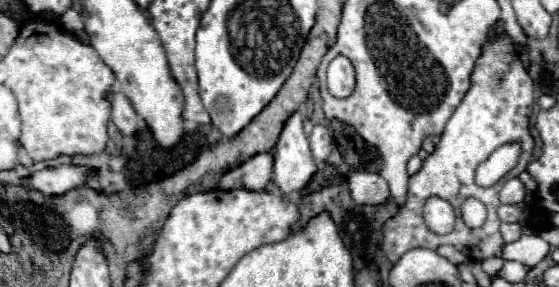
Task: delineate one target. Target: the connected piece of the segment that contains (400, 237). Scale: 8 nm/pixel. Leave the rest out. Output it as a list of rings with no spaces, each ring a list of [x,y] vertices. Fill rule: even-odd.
[[[502,22],[496,26],[494,34],[496,40],[488,42],[484,46],[482,56],[476,62],[474,74],[472,74],[472,88],[452,114],[452,118],[446,124],[446,130],[440,138],[438,148],[426,158],[422,170],[414,176],[410,176],[408,182],[408,202],[398,210],[398,214],[384,224],[384,238],[382,238],[382,250],[390,262],[398,262],[398,258],[412,250],[412,248],[430,248],[436,250],[440,244],[450,244],[462,254],[470,256],[470,260],[482,262],[488,258],[498,258],[502,256],[502,236],[500,236],[500,218],[496,214],[500,200],[498,192],[502,182],[494,184],[492,188],[482,188],[476,186],[474,182],[474,170],[480,162],[484,162],[498,146],[508,144],[508,142],[520,142],[522,144],[522,156],[518,166],[506,176],[514,178],[518,176],[526,164],[532,160],[534,152],[534,138],[530,136],[530,108],[534,104],[534,92],[532,92],[532,78],[528,72],[522,68],[520,60],[512,52],[512,40],[504,34]],[[430,196],[440,196],[448,200],[454,210],[456,210],[456,228],[454,232],[446,236],[438,236],[428,230],[428,226],[422,220],[422,206],[424,200]],[[466,198],[478,198],[486,210],[488,210],[488,220],[482,228],[468,228],[462,218],[460,218],[460,206]]]

